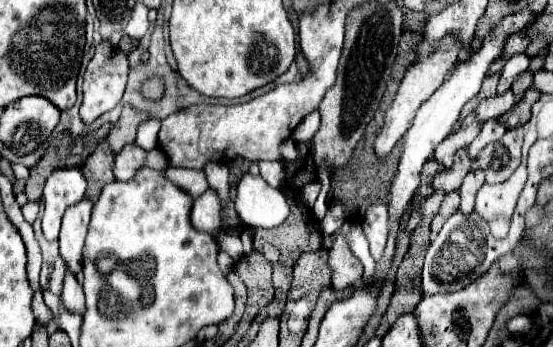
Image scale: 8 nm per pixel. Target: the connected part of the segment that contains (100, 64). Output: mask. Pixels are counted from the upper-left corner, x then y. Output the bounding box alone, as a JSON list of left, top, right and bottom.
[81,42,129,126]

